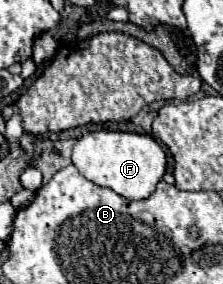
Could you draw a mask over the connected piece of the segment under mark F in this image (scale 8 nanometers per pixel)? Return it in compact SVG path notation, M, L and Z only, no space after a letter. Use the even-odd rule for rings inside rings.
M95 131L83 135L73 147L73 165L95 185L109 187L127 199L147 199L165 173L165 151L149 135L123 131Z

